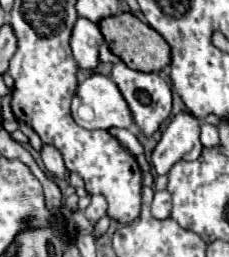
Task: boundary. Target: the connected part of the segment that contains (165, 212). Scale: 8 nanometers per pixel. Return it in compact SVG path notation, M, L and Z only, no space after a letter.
M161 190L161 192L155 192L155 198L153 198L153 204L151 204L151 212L155 218L169 218L171 214L171 194L167 190Z

